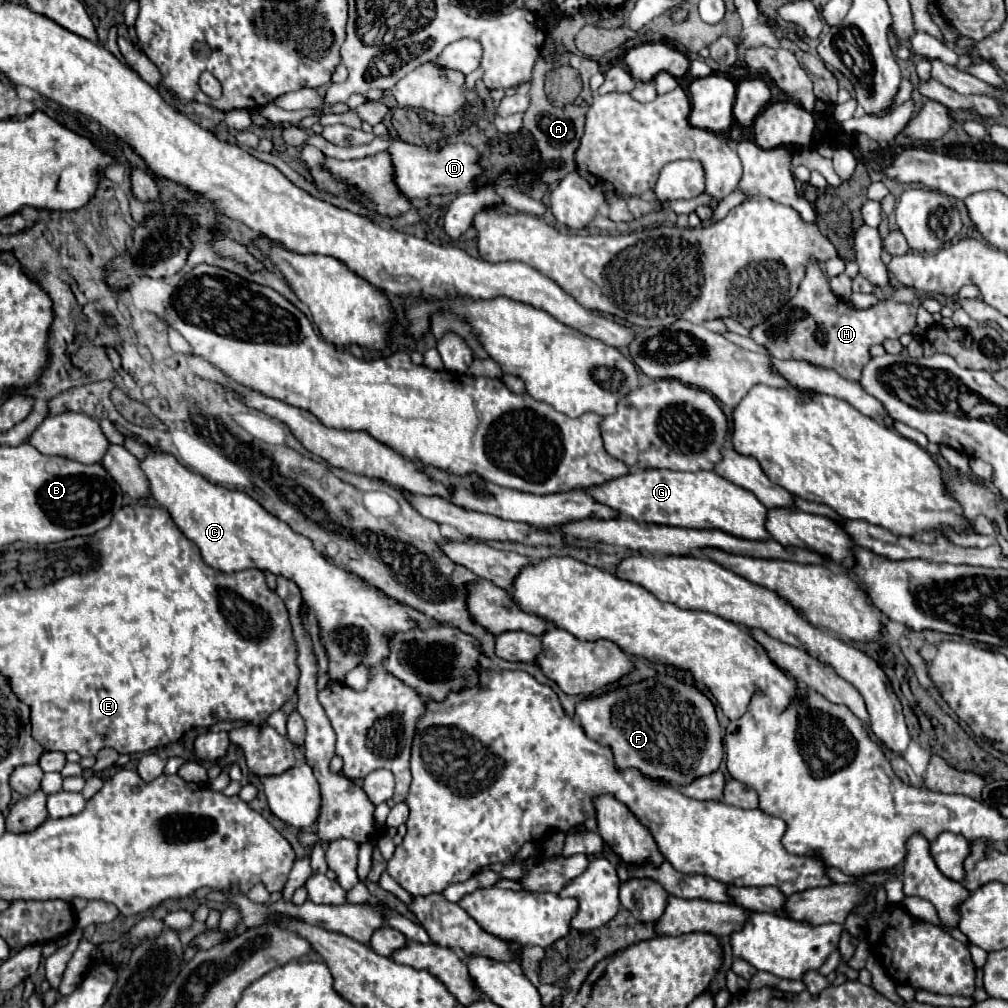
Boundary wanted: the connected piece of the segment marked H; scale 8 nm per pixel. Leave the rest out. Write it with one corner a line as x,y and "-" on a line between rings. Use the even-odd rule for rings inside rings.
811,263
797,295
763,325
751,329
751,339
767,347
769,355
777,359
803,359
817,367
835,369
841,377
859,381
861,371
871,359
869,349
883,343
885,339
899,339
905,333
911,333
915,325
917,307
913,303
895,303
879,301
879,305
869,309
851,309
845,301
833,295
829,279
819,269
817,263

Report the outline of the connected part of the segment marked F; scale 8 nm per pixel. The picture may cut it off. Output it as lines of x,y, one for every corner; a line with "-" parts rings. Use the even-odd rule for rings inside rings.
663,673
597,697
587,697
577,703
575,717
593,741
613,749
617,769
635,767
647,777
663,779
673,785
689,785
693,779
717,771
723,761
723,737
713,703
697,687

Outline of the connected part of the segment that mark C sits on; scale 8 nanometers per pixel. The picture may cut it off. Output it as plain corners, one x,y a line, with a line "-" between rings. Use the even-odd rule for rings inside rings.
147,451
145,461
141,461
141,469
147,475
151,483
151,495
155,501
165,507
175,525
199,547
201,557
207,565
213,569
219,569
223,573
235,573
243,569
259,569
269,571
273,575
285,577
301,589
303,605
307,613
311,613
319,623
319,637
329,657
329,669
327,675
331,681
345,681
345,675
355,669
357,665
365,665
367,671
373,667
379,667
389,657
389,643
399,631
409,631
417,627
417,621
413,617
413,611
403,603
391,603
389,597
385,597
383,591
377,587
361,583
357,577
347,573
345,569
333,565
327,561
311,543
311,539
295,533
287,523
281,523
281,519
273,517
269,511
265,511
255,499
251,499
247,493
237,489
227,489
223,485
211,485
201,475
193,475
187,467
183,467
173,455
159,453
159,451

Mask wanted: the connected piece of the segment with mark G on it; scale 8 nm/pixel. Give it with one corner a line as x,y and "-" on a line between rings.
641,469
641,471
629,471
627,475
621,475
617,479
611,479
607,483
583,489
589,497
593,497
597,503
611,507
621,517
645,521
645,523
657,523
667,527
685,527
685,529
721,529
725,533
731,533
741,539
767,539
765,535
765,505
751,493
745,491
727,479
721,479
715,471
673,471
673,469

